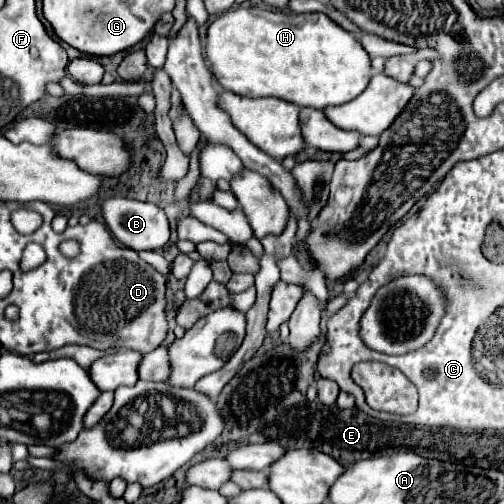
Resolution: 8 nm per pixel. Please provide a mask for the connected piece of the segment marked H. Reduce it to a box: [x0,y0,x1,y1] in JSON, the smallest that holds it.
[206,7,372,109]

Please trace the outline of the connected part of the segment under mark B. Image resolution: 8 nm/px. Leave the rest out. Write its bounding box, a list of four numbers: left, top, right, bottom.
[102,197,170,251]

